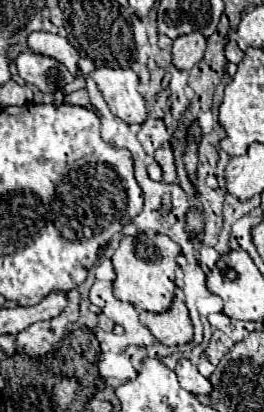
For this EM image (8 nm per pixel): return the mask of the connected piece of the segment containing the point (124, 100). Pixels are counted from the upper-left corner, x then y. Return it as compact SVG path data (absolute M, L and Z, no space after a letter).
M94 69L90 77L96 81L112 115L126 123L144 123L144 97L138 93L138 75L132 69Z

